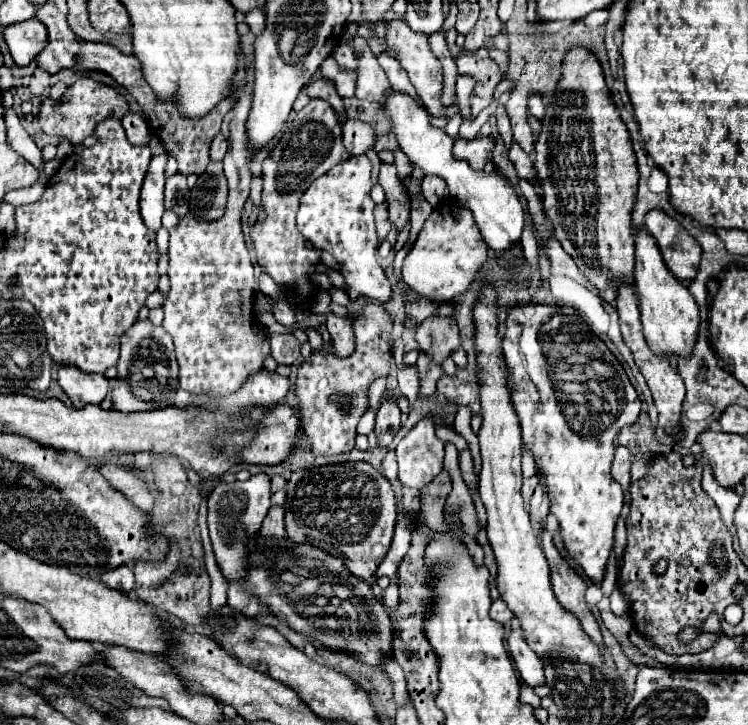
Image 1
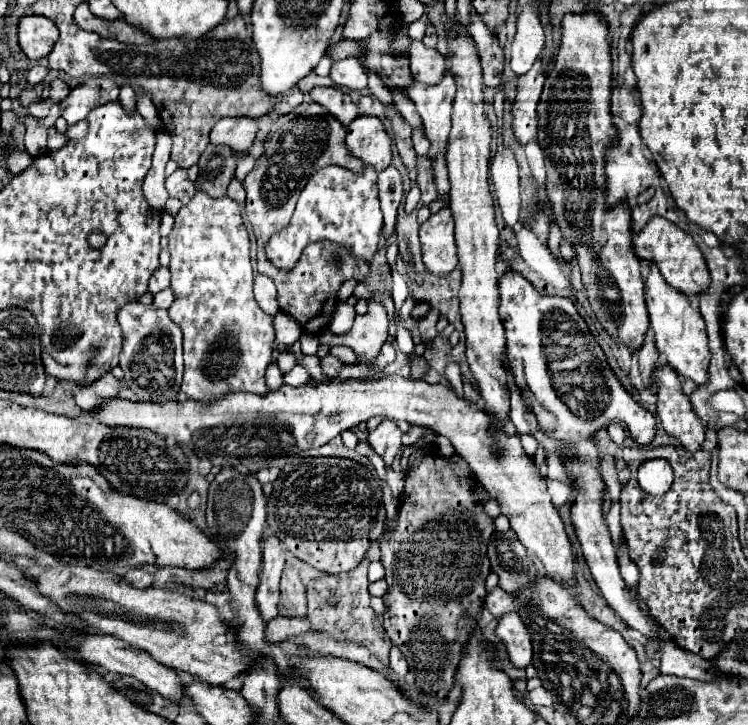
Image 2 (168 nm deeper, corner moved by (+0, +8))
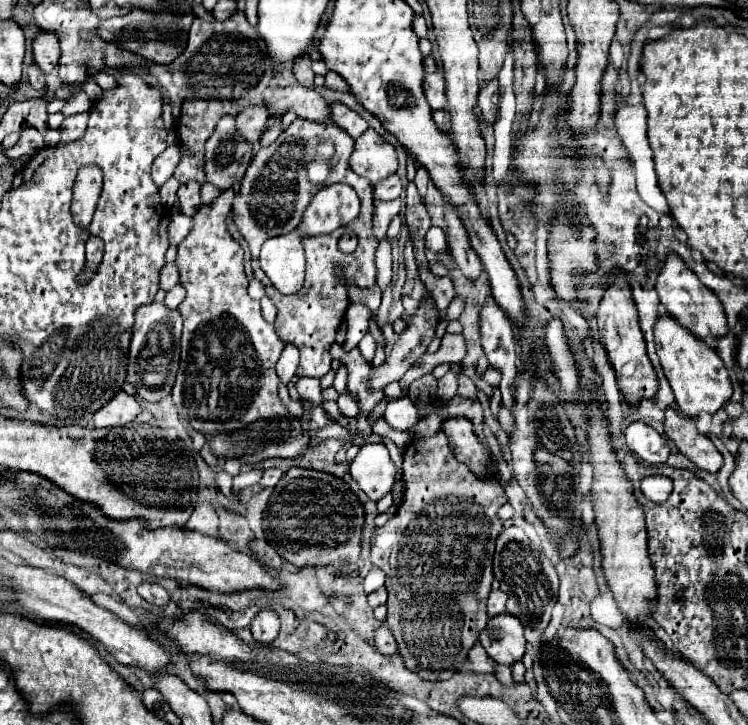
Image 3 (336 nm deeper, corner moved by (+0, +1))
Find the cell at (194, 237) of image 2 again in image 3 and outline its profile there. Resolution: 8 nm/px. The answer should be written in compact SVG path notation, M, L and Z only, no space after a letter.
M232 188L222 192L212 205L202 206L192 217L194 227L190 235L178 245L176 257L180 283L184 285L188 295L178 307L184 319L184 331L180 369L172 387L172 399L180 417L208 437L214 437L218 433L242 431L242 427L248 427L258 419L290 417L286 405L278 395L280 379L276 375L276 363L280 359L284 343L278 341L274 325L262 317L260 301L254 301L248 295L248 279L242 265L244 251L230 237L227 229L227 217L231 213L235 193Z

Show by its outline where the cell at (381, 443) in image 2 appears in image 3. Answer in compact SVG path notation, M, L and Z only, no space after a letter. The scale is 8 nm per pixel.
M366 443L350 463L350 475L372 501L380 501L392 489L396 467L382 443Z

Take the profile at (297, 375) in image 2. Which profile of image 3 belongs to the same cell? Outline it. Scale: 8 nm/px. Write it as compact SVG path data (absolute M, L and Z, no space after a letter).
M300 379L298 385L296 385L298 393L302 399L314 403L314 405L322 405L322 389L320 389L320 381L318 379Z

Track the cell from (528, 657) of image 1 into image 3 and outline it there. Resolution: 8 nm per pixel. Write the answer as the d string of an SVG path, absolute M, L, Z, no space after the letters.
M506 611L502 615L490 617L490 623L486 625L478 641L496 663L508 667L520 661L526 651L524 627Z

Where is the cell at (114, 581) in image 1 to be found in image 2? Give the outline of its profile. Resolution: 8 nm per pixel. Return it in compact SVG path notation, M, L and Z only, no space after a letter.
M132 568L132 570L124 576L124 580L126 580L128 584L132 584L134 588L148 588L148 586L152 586L152 574L144 572L142 568Z

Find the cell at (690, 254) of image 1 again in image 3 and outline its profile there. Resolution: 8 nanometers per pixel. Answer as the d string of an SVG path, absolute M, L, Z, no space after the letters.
M668 255L658 275L656 291L666 313L672 319L676 319L684 329L688 329L692 335L696 335L698 339L706 341L706 339L720 339L722 335L728 335L726 313L724 313L720 299L696 279L696 275L686 267L686 263L678 255Z

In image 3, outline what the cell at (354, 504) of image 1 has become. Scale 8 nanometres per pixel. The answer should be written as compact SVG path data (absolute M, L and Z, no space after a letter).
M300 467L288 469L270 495L266 521L268 543L294 567L314 567L332 561L352 563L360 555L364 509L348 485L328 473Z

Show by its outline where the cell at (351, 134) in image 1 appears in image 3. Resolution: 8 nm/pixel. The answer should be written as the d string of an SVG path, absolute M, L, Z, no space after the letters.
M368 129L366 133L362 133L362 137L356 139L354 153L350 157L350 167L360 177L366 177L370 183L378 183L388 175L396 173L396 151L374 129Z

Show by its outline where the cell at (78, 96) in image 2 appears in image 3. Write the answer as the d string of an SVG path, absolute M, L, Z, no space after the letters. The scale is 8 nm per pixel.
M88 113L66 117L60 127L60 135L62 135L60 143L72 143L72 141L80 139L86 131L86 123L88 123Z

